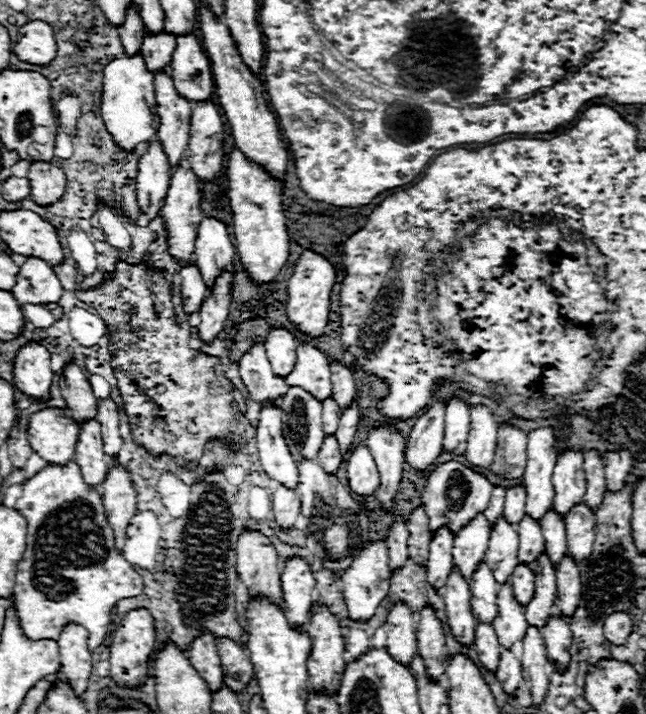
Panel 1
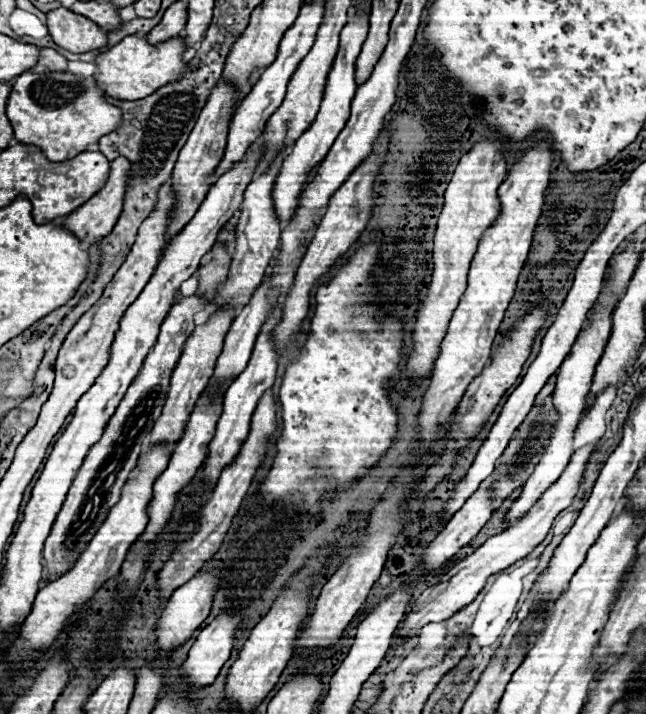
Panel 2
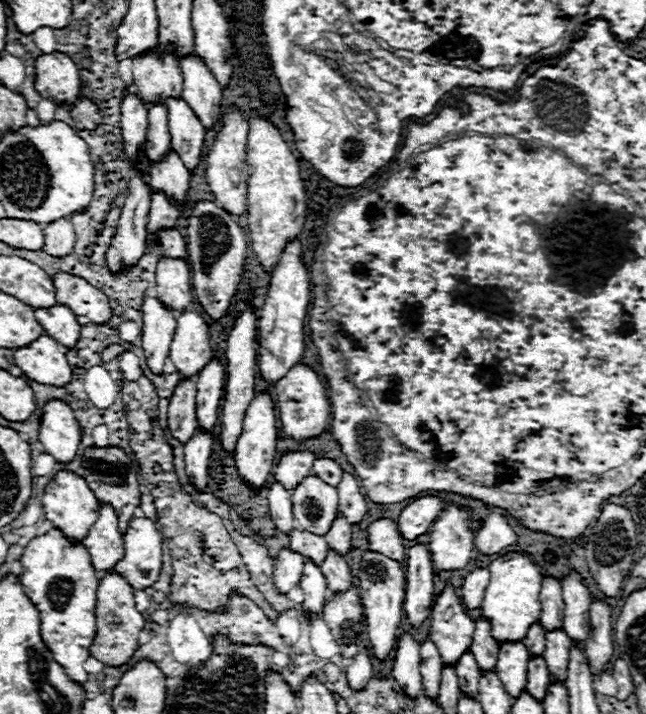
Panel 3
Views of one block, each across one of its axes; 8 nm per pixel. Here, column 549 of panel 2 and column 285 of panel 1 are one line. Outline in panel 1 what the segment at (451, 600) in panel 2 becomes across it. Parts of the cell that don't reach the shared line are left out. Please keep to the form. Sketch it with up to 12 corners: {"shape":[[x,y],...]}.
{"shape":[[278,484],[272,494],[274,520],[282,530],[292,530],[300,516],[294,490]]}

